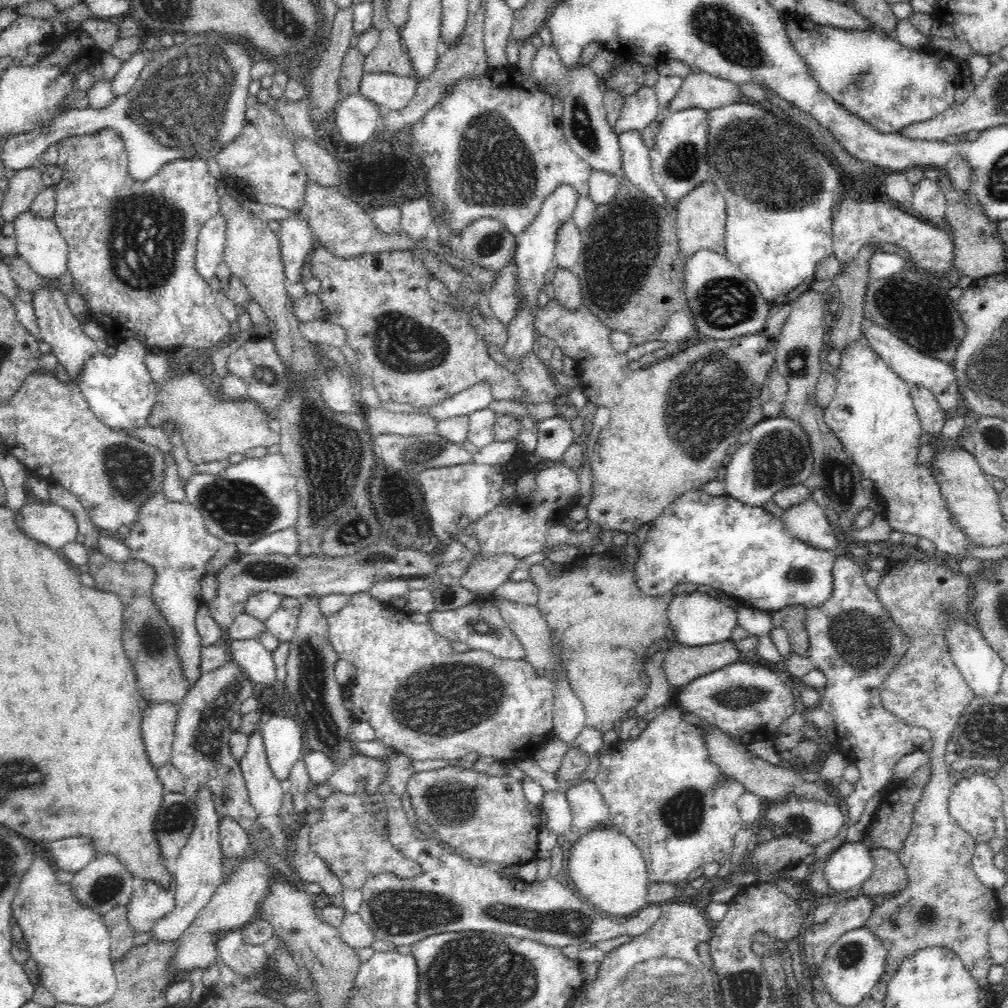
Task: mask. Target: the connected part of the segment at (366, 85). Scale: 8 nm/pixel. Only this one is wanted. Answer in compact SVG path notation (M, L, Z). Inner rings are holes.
M366 72L362 76L359 92L368 100L376 102L385 110L403 110L416 94L418 80L390 74L389 72Z

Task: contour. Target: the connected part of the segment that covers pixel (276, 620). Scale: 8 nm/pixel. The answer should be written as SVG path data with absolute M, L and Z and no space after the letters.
M282 597L280 601L282 601L280 608L272 612L265 625L267 631L276 636L280 643L289 643L296 630L302 599Z

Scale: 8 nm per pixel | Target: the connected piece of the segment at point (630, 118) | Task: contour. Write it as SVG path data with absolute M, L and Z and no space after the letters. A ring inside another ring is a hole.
M642 85L634 94L626 96L619 119L613 129L617 135L626 131L642 131L662 116L661 105L655 87Z

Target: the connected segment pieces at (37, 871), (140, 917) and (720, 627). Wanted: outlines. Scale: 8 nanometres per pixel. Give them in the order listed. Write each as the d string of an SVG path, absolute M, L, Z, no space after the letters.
M36 854L14 896L11 914L24 933L23 940L27 951L38 965L40 983L52 992L57 1002L85 1007L104 1004L116 994L118 988L118 979L114 972L115 962L110 956L110 932L104 925L103 916L76 902L72 887L69 883L61 883L56 872L57 869L46 854Z
M174 873L168 888L154 881L143 881L137 887L126 905L128 907L129 927L136 934L150 932L159 919L176 908L174 896L176 881Z
M700 592L674 595L668 604L669 627L674 630L676 641L684 646L706 646L730 639L737 625L737 611L734 603L712 598Z

